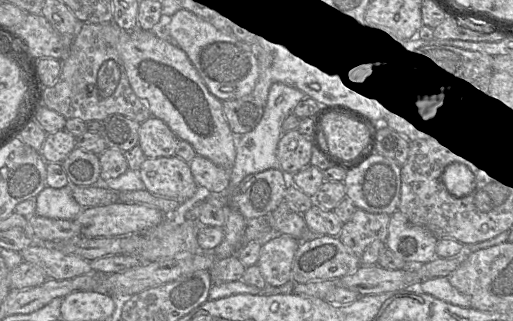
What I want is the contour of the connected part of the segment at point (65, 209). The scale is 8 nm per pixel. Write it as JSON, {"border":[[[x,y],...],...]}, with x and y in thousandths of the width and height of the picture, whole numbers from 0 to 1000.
{"border":[[[136,570],[123,586],[101,586],[90,579],[68,617],[68,667],[80,676],[144,685],[164,651],[142,614],[142,579]]]}

